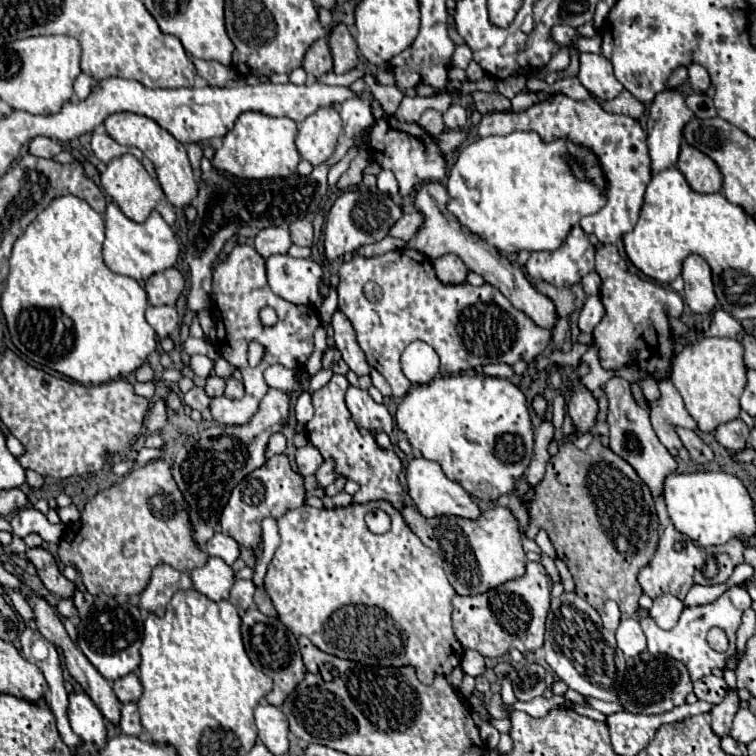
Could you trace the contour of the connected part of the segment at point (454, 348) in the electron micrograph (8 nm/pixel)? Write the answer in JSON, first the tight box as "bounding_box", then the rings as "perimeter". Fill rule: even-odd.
{"bounding_box":[338,248,552,398],"perimeter":[[[400,248],[374,258],[354,258],[338,270],[338,310],[352,322],[368,364],[388,380],[394,398],[402,398],[410,390],[410,380],[400,370],[400,354],[414,340],[424,340],[436,350],[442,374],[476,370],[498,362],[532,362],[548,348],[552,332],[514,308],[494,286],[438,284],[428,260],[418,250]],[[377,287],[382,290],[382,300],[372,294]]]}

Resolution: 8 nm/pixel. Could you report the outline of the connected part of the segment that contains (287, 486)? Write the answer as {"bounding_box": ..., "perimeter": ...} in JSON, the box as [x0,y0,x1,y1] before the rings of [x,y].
{"bounding_box":[220,454,306,550],"perimeter":[[[276,454],[270,456],[264,466],[256,468],[254,472],[250,472],[232,492],[226,508],[222,510],[220,516],[220,526],[222,532],[230,534],[240,546],[256,550],[262,542],[260,538],[260,522],[270,516],[270,518],[280,518],[284,512],[288,512],[290,508],[298,508],[304,504],[306,498],[306,490],[304,490],[304,476],[300,476],[298,472],[292,470],[290,460],[286,454]]]}

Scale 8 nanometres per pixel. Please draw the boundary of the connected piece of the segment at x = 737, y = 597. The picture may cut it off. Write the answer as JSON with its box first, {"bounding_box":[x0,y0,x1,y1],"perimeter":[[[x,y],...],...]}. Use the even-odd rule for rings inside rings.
{"bounding_box":[640,586,752,682],"perimeter":[[[734,586],[730,590],[726,590],[720,598],[716,598],[710,604],[702,604],[702,606],[688,606],[684,608],[678,624],[672,630],[662,630],[660,626],[656,626],[656,622],[650,616],[642,616],[640,626],[646,634],[646,642],[648,642],[648,652],[666,652],[668,656],[680,660],[686,668],[688,674],[692,678],[692,682],[704,678],[710,674],[712,668],[724,668],[724,662],[728,656],[732,656],[736,652],[736,630],[742,622],[742,614],[744,610],[748,610],[752,604],[748,592],[742,586]],[[710,628],[722,628],[728,636],[728,650],[724,654],[716,654],[716,650],[712,650],[706,642],[706,634]]]}

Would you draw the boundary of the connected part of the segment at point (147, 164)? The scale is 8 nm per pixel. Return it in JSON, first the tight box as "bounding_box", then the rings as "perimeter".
{"bounding_box":[92,134,156,180],"perimeter":[[[100,134],[100,136],[92,136],[92,152],[96,154],[96,158],[100,158],[104,164],[108,164],[112,158],[116,156],[122,156],[122,154],[132,154],[136,156],[142,166],[148,170],[148,174],[156,180],[156,172],[154,172],[154,166],[152,162],[138,150],[138,148],[130,148],[130,146],[122,146],[118,142],[114,142],[110,136],[106,134]]]}

